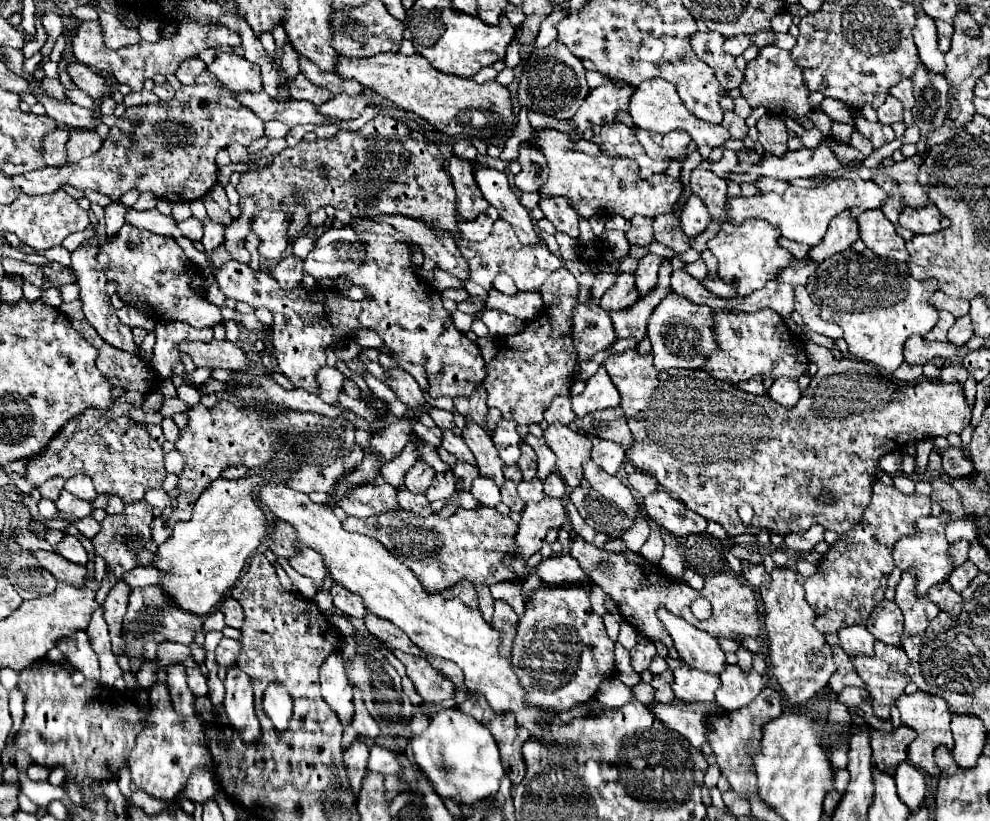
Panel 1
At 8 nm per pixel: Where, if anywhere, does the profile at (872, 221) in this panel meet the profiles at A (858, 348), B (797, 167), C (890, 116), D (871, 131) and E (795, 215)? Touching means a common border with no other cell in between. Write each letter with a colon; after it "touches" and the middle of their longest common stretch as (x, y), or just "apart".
A: touches (882, 256)
B: apart
C: apart
D: apart
E: touches (867, 210)

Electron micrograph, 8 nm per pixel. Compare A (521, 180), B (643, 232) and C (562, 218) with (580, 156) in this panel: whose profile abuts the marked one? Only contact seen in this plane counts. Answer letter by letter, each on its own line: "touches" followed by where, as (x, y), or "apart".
A: touches (545, 161)
B: touches (640, 215)
C: touches (567, 201)

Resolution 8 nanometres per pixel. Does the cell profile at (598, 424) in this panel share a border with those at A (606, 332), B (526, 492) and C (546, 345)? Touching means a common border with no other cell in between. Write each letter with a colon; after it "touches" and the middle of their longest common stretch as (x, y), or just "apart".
A: apart
B: apart
C: apart

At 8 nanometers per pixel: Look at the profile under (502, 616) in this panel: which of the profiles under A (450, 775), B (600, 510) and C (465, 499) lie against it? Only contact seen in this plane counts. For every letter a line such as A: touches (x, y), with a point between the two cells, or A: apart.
A: apart
B: apart
C: apart

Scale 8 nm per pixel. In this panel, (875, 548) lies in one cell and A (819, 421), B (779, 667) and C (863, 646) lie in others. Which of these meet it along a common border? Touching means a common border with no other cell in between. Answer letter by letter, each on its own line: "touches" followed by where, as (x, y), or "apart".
A: touches (870, 497)
B: touches (813, 609)
C: touches (850, 625)

